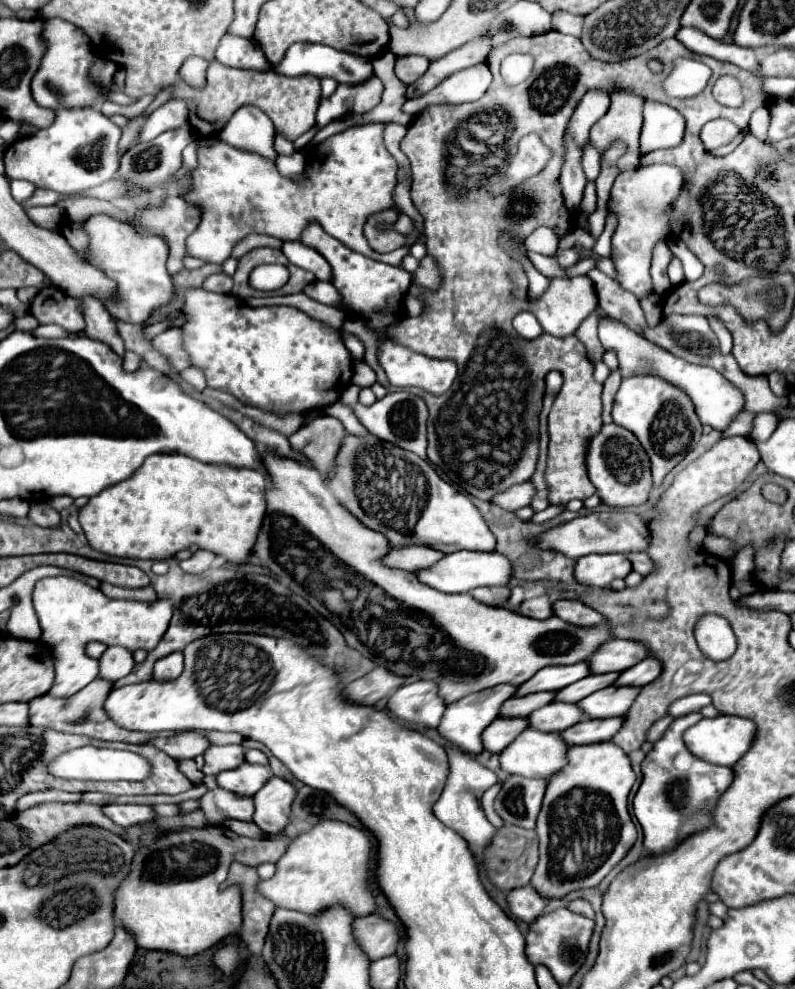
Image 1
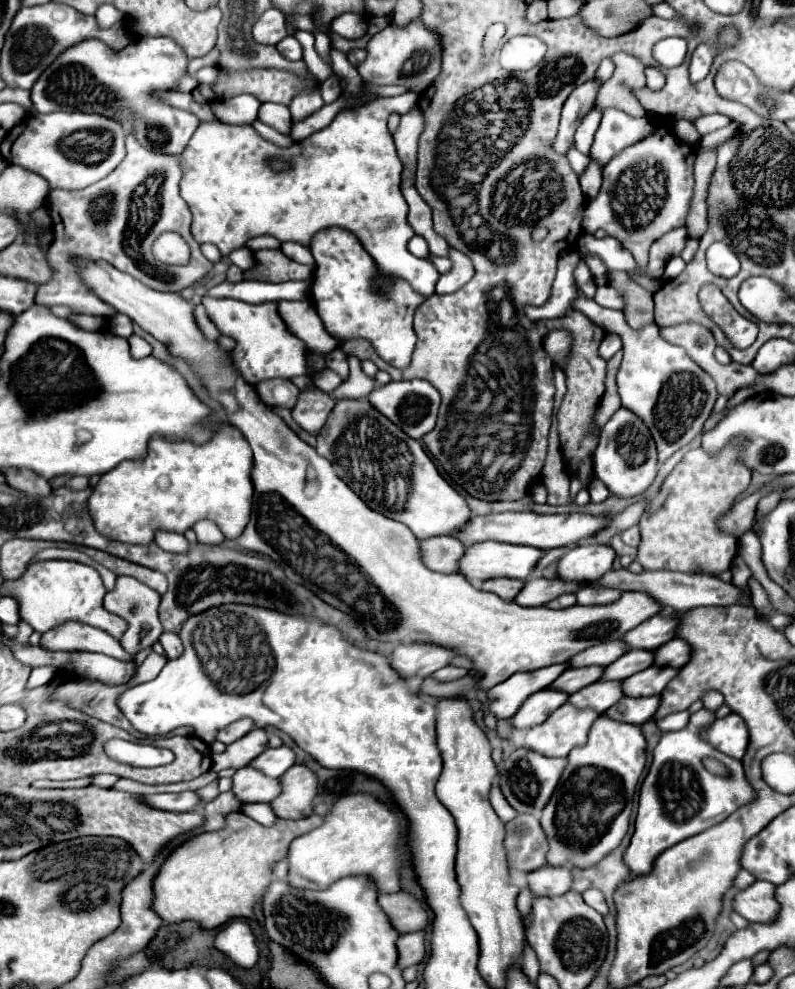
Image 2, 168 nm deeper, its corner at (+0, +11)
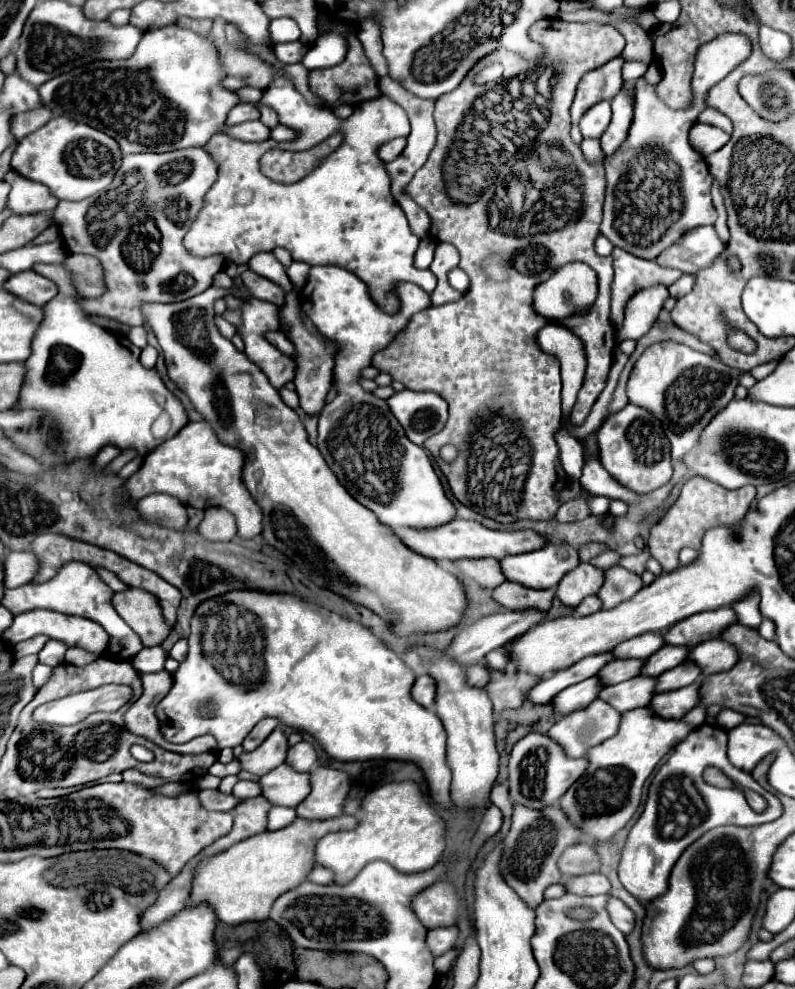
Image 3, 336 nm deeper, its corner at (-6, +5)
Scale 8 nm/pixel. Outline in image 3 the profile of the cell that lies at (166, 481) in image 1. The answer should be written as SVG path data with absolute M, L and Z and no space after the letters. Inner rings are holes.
M207 421L187 423L175 437L167 439L145 457L139 471L135 471L125 481L123 493L127 495L131 507L135 507L139 499L151 493L167 493L171 497L177 497L183 505L195 509L223 507L233 513L237 521L237 535L241 539L253 539L261 533L263 515L259 505L243 485L243 465L243 451L221 443Z

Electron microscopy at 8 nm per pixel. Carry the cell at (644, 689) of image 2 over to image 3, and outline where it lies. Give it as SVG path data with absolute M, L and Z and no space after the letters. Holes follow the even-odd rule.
M681 663L665 673L661 673L657 677L657 685L655 685L655 693L667 693L667 691L675 691L675 689L681 689L685 685L691 685L699 679L701 675L701 669L695 665L695 663Z

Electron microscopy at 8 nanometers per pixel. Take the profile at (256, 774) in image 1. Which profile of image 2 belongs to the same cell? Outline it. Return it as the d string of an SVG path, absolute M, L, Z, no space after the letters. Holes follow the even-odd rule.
M283 745L277 749L267 749L257 759L253 759L253 763L249 767L255 767L269 777L281 777L293 765L295 765L295 753L293 753L293 749Z

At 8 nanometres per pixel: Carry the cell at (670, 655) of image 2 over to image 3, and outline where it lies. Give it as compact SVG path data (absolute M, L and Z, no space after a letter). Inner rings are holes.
M711 639L695 645L695 649L689 651L687 659L699 665L703 677L707 677L711 673L731 669L737 661L737 649L721 639Z

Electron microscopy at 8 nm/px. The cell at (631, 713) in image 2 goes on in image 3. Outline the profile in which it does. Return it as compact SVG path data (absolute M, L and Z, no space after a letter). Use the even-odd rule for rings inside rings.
M699 681L671 693L653 695L647 709L651 709L661 719L681 719L687 711L691 711L697 705L697 701L699 701Z

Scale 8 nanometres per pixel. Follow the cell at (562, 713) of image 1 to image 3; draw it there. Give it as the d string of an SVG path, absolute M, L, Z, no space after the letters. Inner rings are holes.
M637 675L629 681L603 687L599 699L607 701L615 711L625 713L637 707L645 707L653 697L653 687L655 687L655 677Z

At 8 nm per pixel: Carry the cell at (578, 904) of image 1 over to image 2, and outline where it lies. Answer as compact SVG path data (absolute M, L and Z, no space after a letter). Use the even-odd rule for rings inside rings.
M587 889L587 891L583 893L583 899L585 899L595 911L599 911L601 915L607 915L607 913L609 913L609 907L607 907L605 897L601 895L601 891L597 891L597 889Z

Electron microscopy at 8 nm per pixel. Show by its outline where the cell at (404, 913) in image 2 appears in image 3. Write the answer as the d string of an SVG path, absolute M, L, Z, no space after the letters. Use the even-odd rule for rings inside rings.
M433 883L411 901L413 913L423 925L427 925L427 929L455 925L457 905L459 899L451 883Z

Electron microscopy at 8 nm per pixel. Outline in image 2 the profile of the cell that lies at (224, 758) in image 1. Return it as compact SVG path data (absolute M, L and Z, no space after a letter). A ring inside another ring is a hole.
M253 729L249 735L241 737L239 741L227 745L227 751L221 755L213 755L213 767L211 771L221 771L221 769L241 769L247 767L257 755L261 755L267 749L267 731L265 729Z

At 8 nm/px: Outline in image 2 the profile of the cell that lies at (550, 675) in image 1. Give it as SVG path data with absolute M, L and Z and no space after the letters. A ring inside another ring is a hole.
M619 639L619 641L613 641L613 643L601 643L597 647L589 647L581 655L575 655L569 663L571 663L571 667L609 665L609 663L617 661L621 655L625 655L627 651L629 651L629 647L625 647L625 643Z

